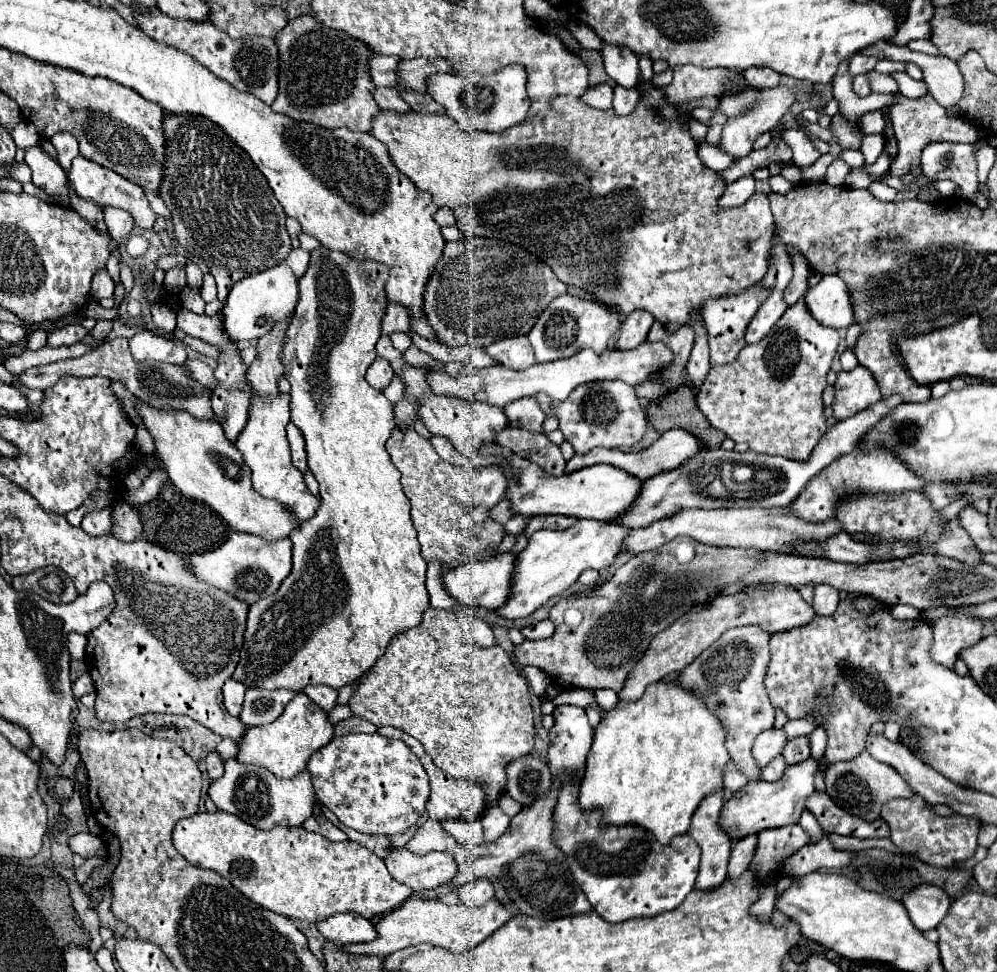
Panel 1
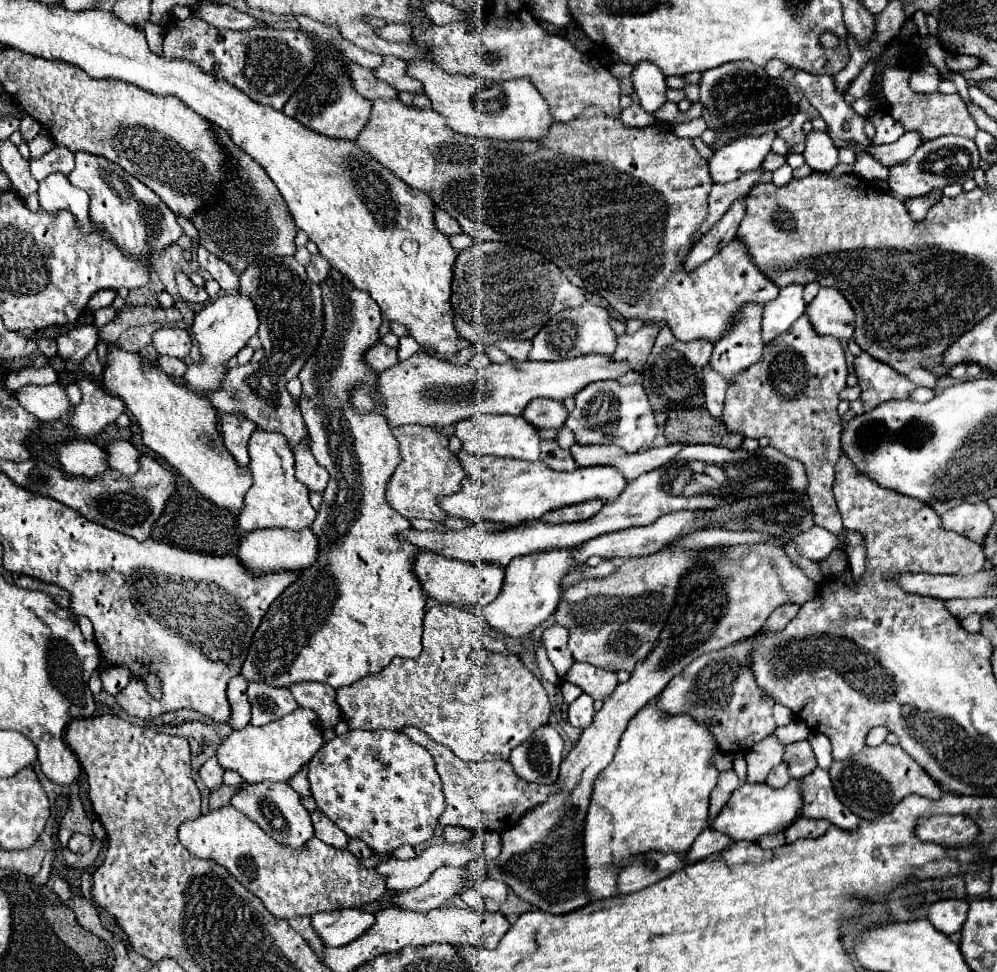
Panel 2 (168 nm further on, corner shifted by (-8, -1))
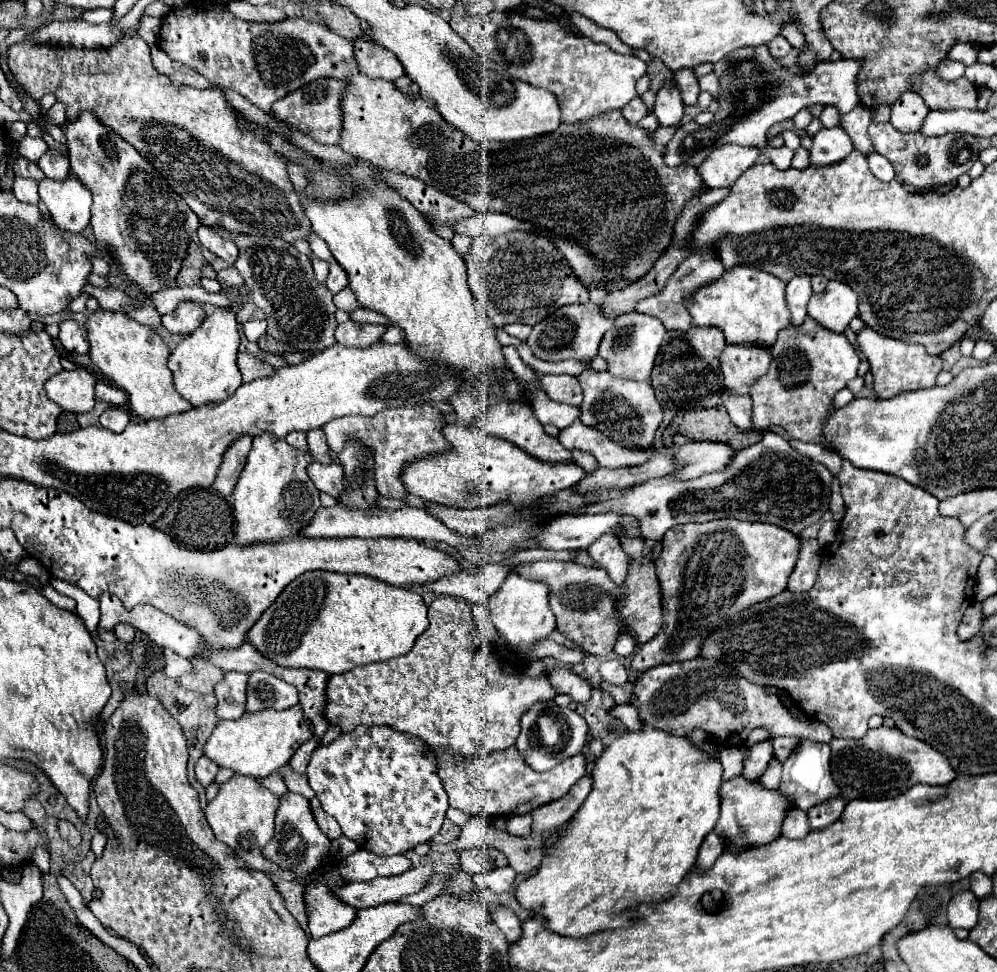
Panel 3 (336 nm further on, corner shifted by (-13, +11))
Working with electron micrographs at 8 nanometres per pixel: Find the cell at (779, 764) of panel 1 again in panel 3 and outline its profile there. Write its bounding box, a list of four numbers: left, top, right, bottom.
[758,758,782,790]

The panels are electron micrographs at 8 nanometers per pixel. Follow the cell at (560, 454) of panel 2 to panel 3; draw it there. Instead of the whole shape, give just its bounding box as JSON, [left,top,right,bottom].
[572,452,598,474]

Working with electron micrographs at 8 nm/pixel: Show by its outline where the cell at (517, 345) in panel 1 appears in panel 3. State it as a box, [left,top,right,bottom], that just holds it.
[504,324,532,340]

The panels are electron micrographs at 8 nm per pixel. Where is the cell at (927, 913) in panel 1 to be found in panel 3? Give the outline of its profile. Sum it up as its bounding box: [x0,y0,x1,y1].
[948,892,980,930]

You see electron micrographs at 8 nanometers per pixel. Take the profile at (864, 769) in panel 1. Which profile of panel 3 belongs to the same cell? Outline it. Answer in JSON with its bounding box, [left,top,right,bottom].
[832,726,956,800]

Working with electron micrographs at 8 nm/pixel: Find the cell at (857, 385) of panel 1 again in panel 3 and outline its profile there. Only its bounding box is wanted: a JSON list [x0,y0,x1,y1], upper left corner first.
[858,326,942,398]

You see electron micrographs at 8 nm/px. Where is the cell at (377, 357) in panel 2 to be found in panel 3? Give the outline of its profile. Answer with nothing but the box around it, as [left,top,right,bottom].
[334,322,384,348]

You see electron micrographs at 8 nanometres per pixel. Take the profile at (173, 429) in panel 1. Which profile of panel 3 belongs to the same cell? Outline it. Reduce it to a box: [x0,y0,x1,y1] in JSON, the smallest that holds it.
[86,310,192,420]

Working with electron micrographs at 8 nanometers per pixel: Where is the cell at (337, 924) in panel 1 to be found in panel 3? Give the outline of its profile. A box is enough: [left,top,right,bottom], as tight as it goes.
[304,882,356,938]

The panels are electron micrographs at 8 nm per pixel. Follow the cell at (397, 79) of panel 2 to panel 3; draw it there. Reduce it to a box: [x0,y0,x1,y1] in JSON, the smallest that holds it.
[354,40,404,82]

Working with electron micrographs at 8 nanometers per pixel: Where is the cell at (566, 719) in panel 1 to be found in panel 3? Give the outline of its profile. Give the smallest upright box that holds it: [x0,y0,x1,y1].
[548,670,592,704]

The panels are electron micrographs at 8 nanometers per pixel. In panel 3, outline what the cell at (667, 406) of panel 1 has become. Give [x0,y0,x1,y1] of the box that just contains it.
[672,406,762,450]

